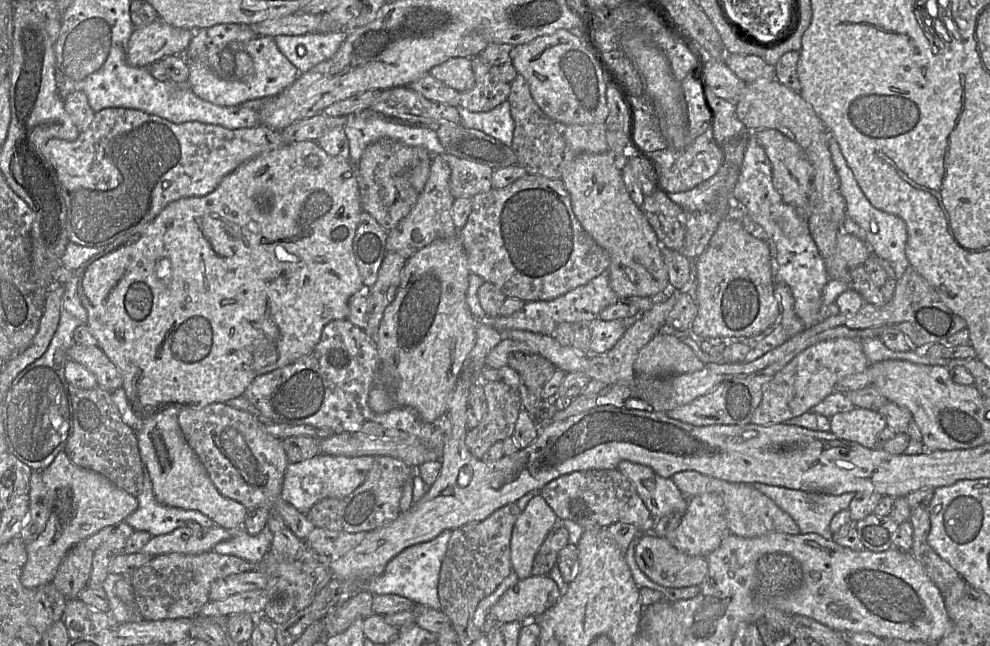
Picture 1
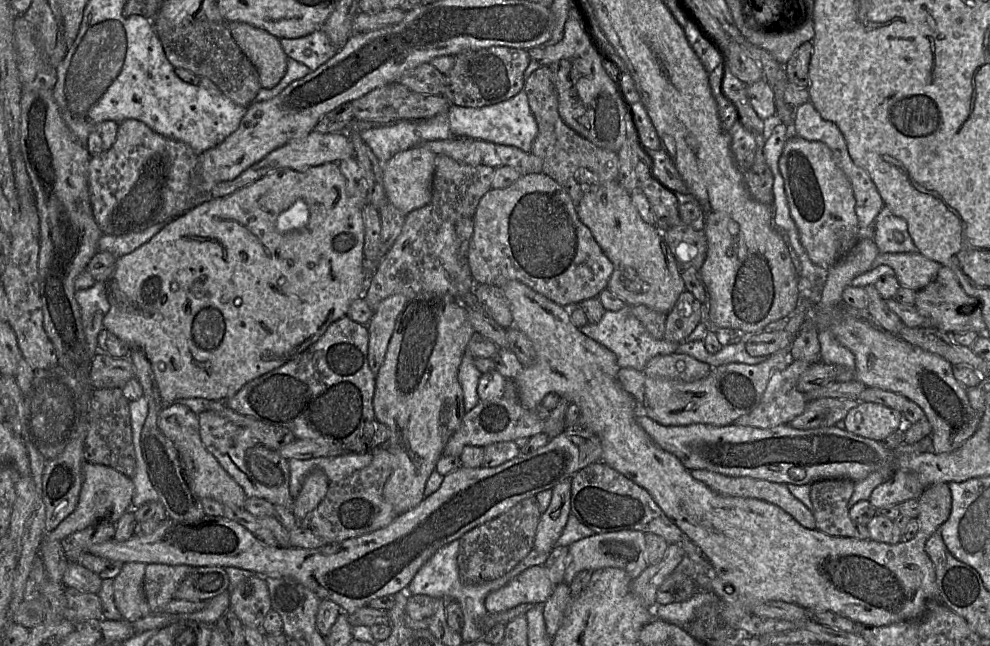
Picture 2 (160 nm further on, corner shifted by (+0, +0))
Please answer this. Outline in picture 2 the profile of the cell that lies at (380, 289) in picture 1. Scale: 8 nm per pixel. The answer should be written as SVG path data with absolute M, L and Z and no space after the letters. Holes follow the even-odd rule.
M394 294L385 298L379 303L370 321L366 324L369 334L368 364L375 377L385 359L396 319L406 303L406 297L401 294Z

